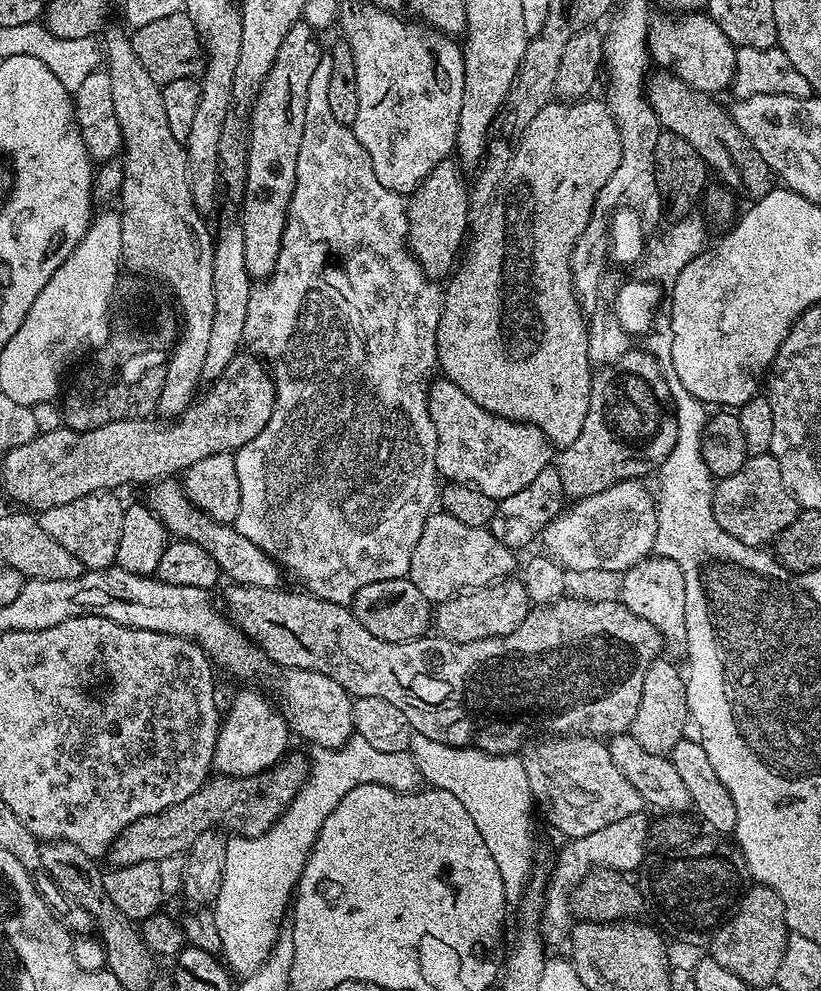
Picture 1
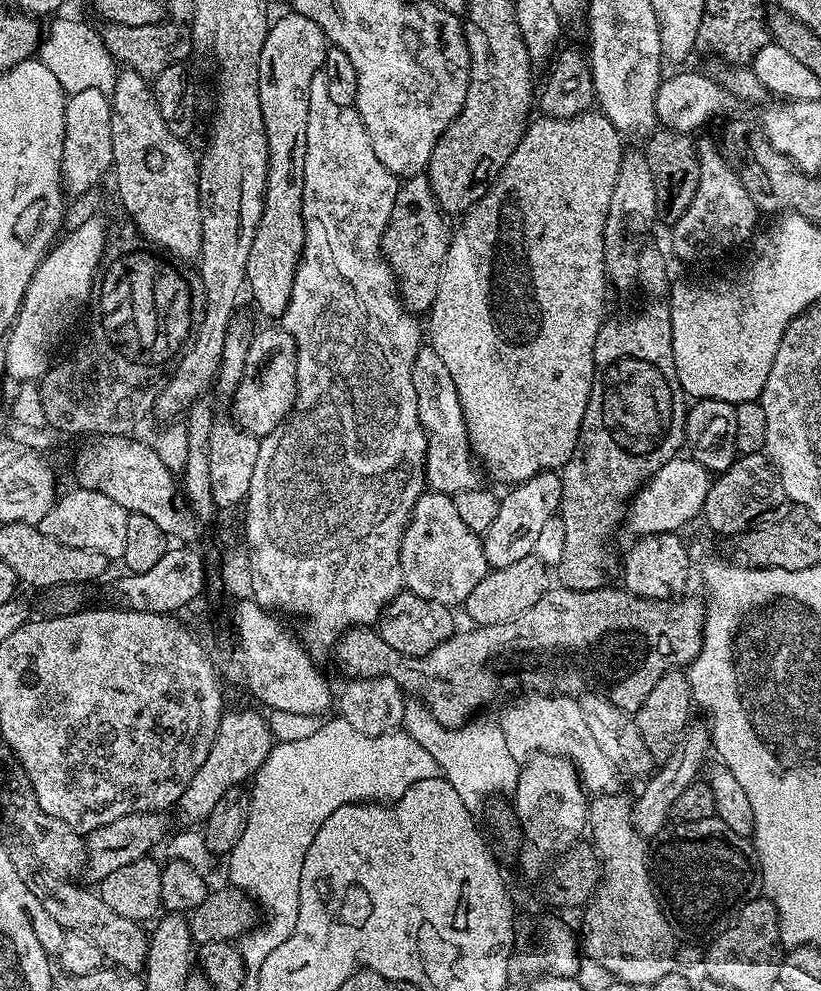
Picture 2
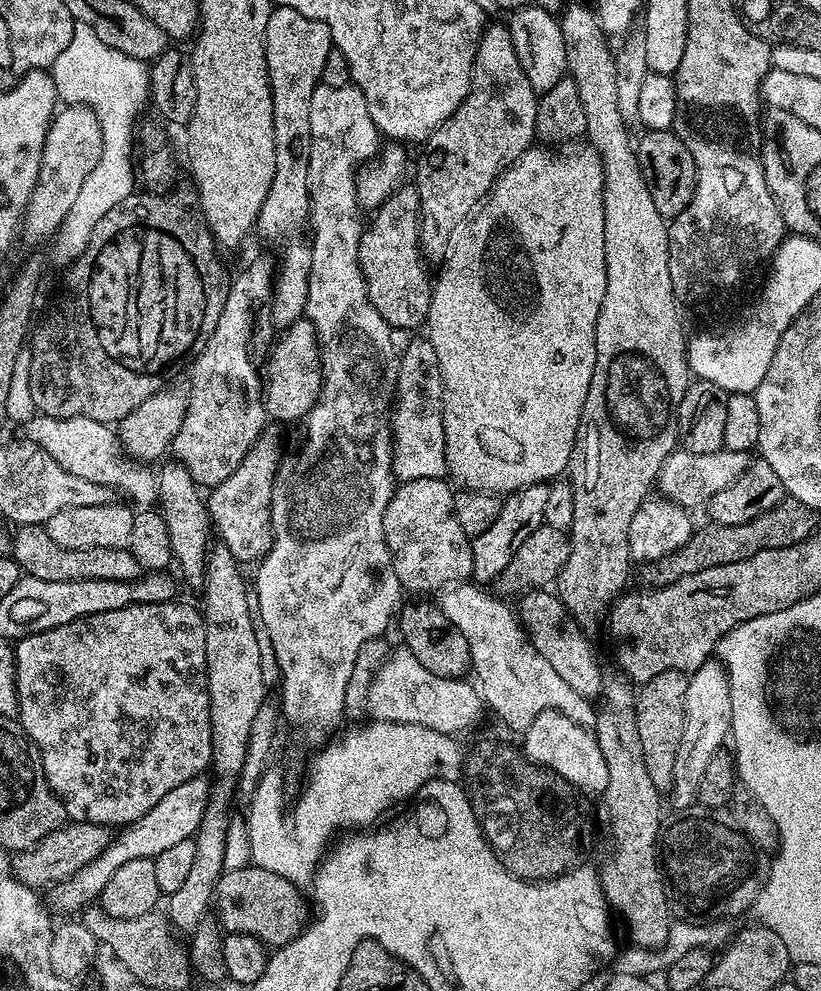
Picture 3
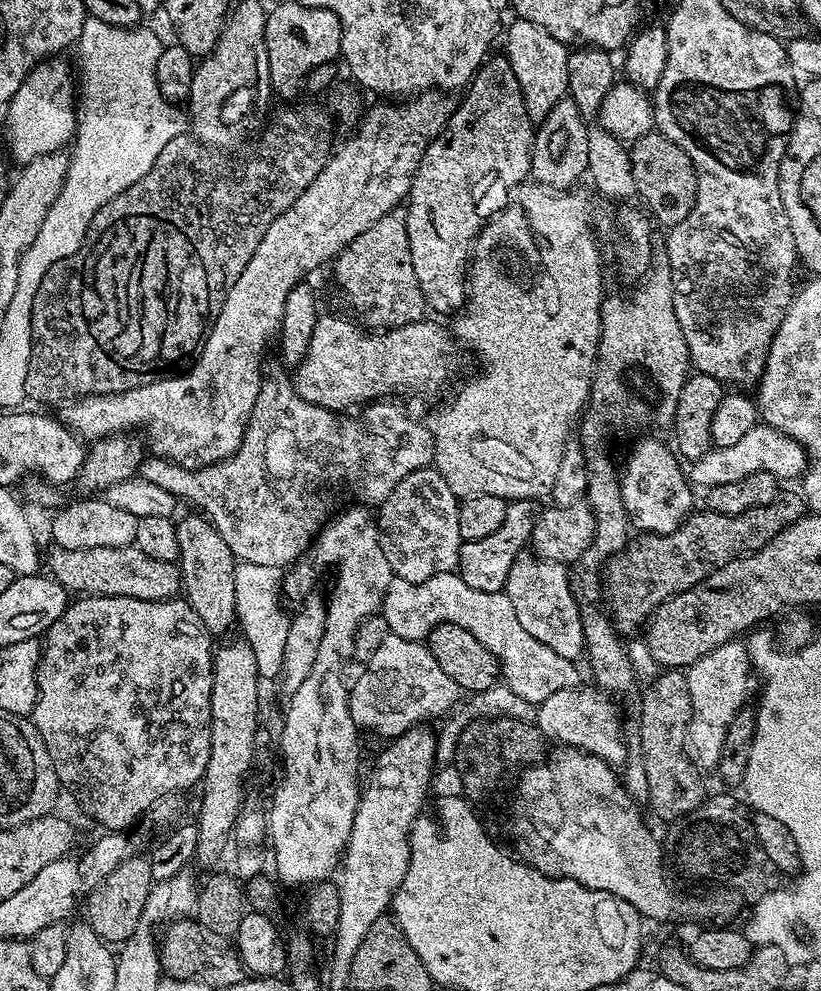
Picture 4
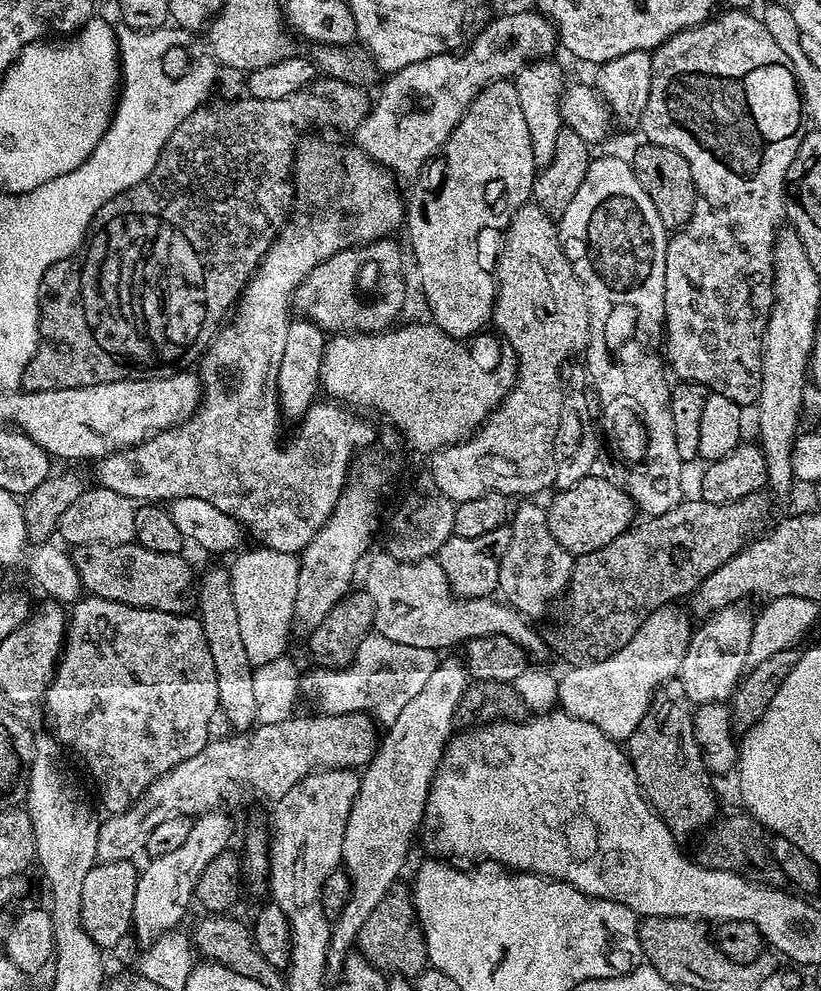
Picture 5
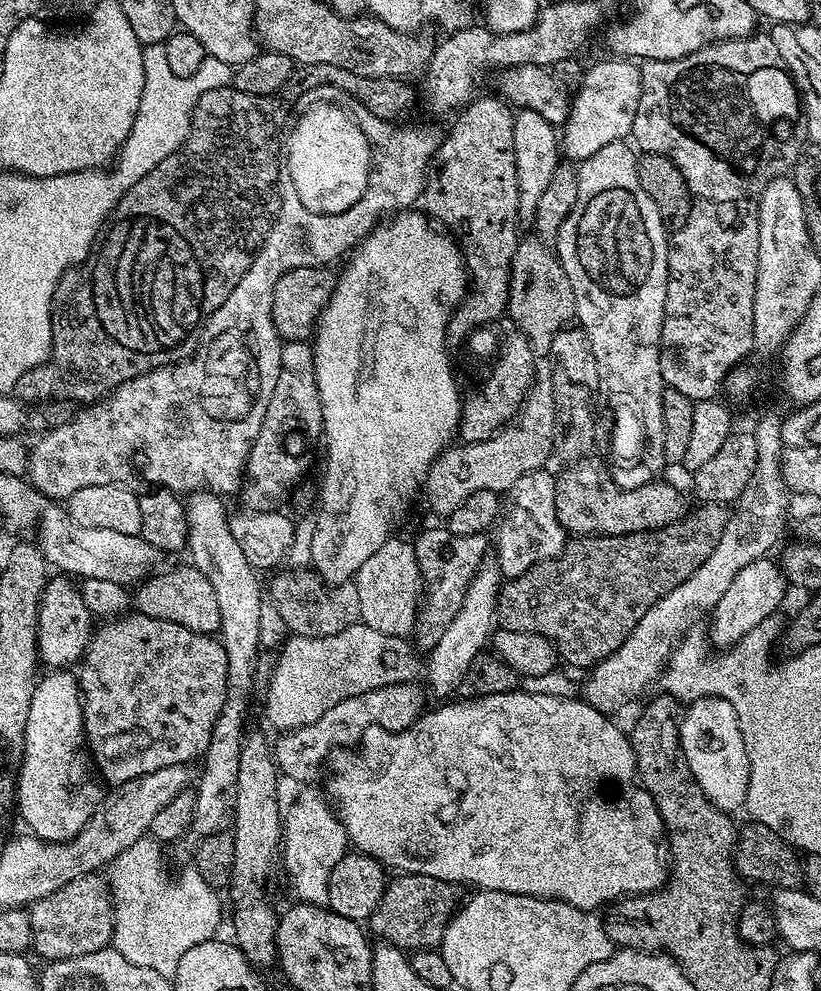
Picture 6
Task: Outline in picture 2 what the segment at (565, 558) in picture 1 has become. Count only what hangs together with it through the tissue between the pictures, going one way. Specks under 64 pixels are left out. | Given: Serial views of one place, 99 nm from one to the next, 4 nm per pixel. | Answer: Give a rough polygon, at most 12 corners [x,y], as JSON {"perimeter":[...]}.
{"perimeter":[[692,457],[666,462],[632,497],[636,538],[703,511],[711,472]]}

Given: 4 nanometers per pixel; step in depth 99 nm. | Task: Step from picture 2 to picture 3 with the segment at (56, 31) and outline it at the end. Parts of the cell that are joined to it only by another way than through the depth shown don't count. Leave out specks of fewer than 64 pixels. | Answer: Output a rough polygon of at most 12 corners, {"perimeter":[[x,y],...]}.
{"perimeter":[[76,23],[50,75],[102,126],[102,158],[54,236],[77,260],[138,184],[134,129],[145,61]]}

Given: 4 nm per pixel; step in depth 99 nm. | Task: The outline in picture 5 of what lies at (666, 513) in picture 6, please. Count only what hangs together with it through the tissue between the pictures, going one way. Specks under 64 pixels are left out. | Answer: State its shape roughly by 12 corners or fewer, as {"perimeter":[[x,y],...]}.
{"perimeter":[[598,474],[559,490],[550,532],[573,558],[633,527],[636,505]]}

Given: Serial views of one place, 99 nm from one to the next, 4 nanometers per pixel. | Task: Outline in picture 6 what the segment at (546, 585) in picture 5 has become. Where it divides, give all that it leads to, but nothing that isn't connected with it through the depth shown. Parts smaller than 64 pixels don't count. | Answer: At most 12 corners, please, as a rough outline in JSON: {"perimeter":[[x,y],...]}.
{"perimeter":[[539,468],[507,493],[494,552],[515,578],[564,550],[558,480]]}

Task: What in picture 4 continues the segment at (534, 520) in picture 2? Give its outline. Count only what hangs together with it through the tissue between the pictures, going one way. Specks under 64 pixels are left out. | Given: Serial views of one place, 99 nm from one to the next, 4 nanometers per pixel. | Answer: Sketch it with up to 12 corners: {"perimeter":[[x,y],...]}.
{"perimeter":[[513,500],[502,526],[460,546],[458,574],[502,592],[532,534],[537,501]]}

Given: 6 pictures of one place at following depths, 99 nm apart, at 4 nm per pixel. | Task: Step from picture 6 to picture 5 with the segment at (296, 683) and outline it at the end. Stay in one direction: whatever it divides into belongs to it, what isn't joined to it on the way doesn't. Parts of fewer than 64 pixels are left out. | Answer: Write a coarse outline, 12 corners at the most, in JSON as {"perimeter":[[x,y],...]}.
{"perimeter":[[369,634],[349,668],[320,668],[325,713],[387,726],[434,674],[431,648]]}

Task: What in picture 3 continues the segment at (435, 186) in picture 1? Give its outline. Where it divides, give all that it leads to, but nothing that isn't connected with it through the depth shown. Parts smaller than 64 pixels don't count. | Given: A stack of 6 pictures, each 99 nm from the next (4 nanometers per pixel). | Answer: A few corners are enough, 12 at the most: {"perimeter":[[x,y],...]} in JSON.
{"perimeter":[[397,188],[358,246],[370,302],[423,329],[433,281],[419,190]]}

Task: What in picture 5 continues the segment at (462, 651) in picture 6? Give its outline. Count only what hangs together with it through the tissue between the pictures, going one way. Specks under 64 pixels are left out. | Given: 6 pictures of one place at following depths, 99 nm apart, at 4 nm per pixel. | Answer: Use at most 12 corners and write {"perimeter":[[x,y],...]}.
{"perimeter":[[441,659],[363,769],[342,864],[343,969],[404,868],[470,677]]}

